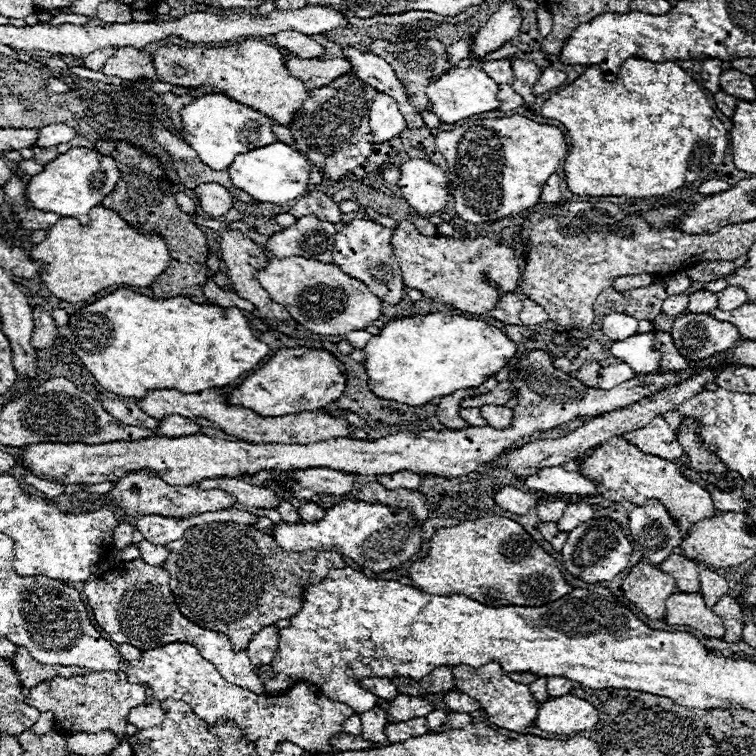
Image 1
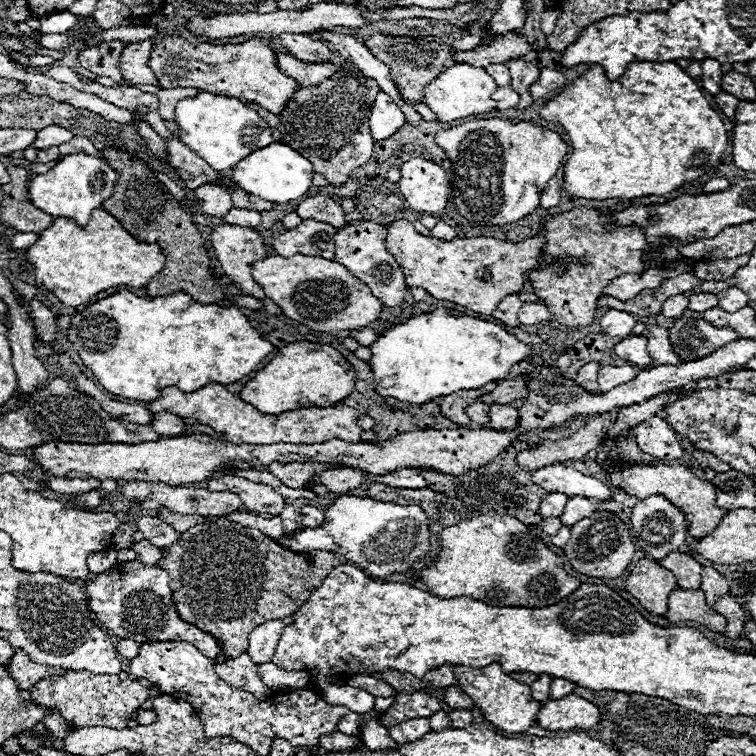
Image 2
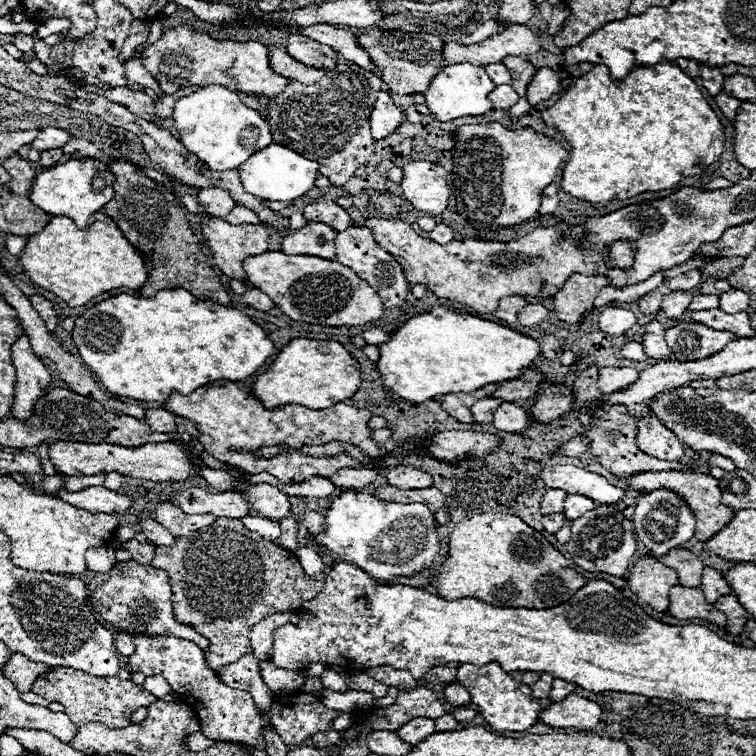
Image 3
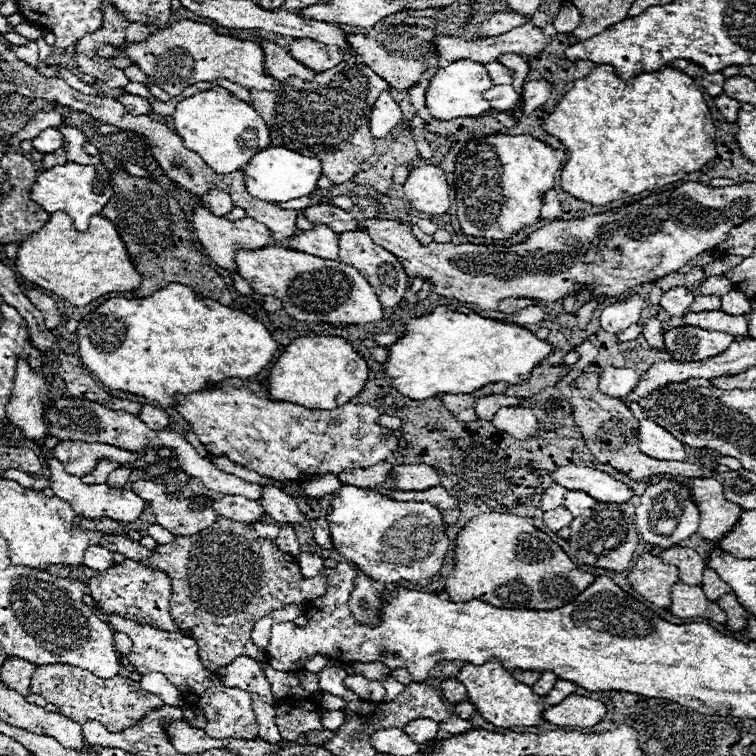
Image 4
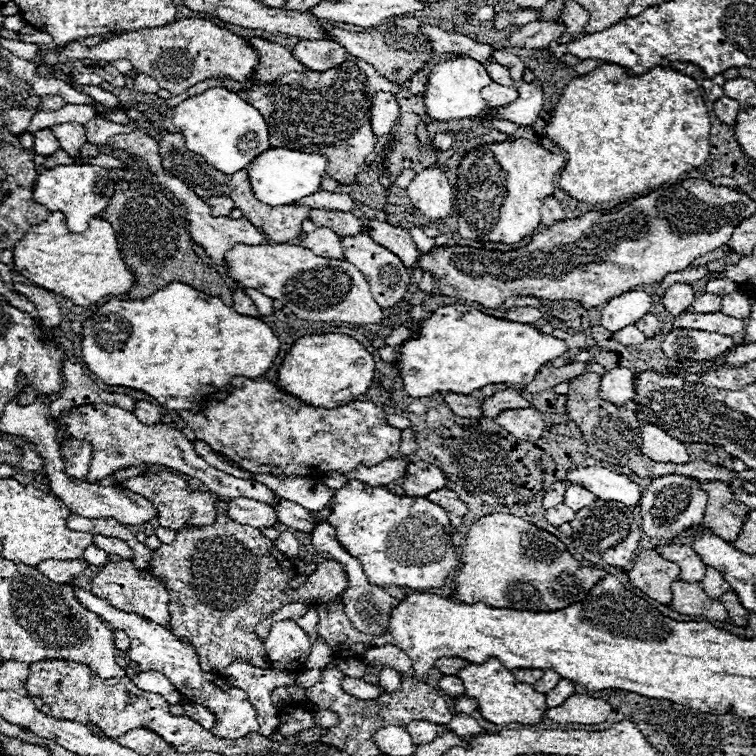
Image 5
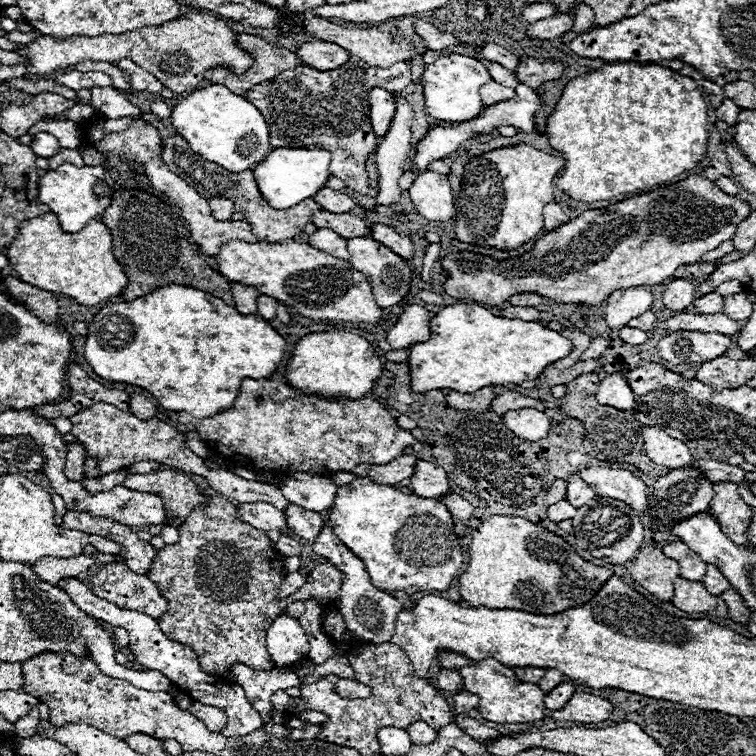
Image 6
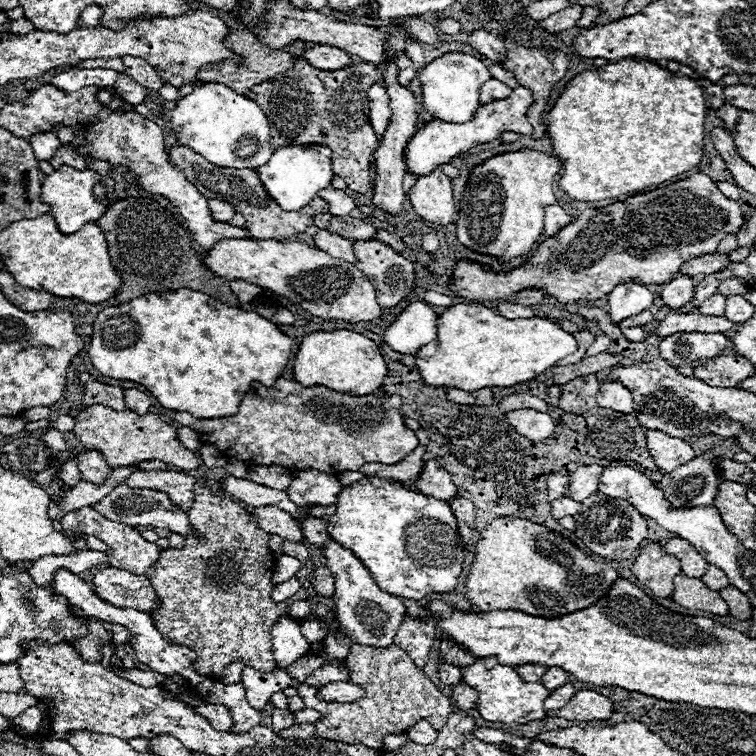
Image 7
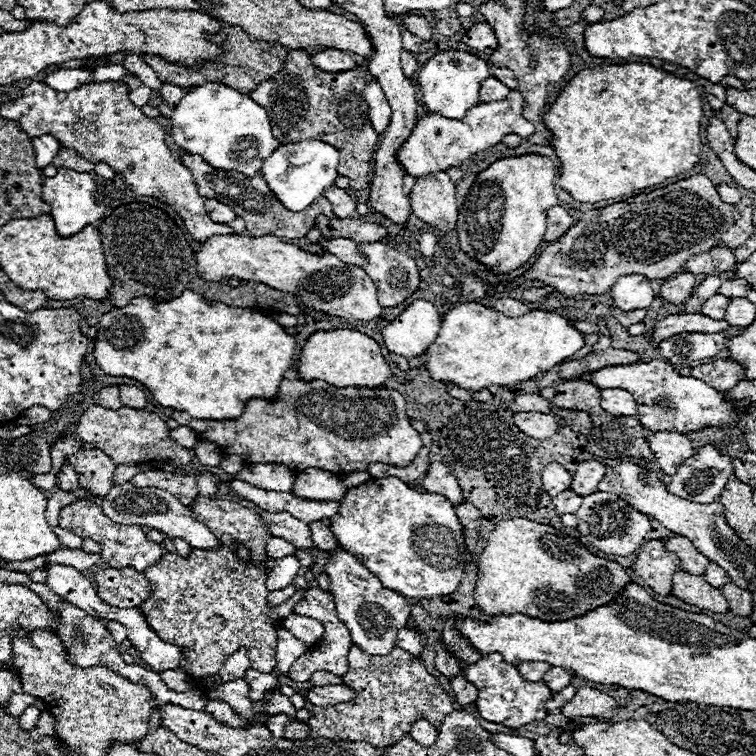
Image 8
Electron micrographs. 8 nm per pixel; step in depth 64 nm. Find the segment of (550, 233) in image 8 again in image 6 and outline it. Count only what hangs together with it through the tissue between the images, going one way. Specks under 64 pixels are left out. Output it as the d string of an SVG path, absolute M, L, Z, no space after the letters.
M556 202L546 204L542 212L544 212L544 230L546 230L546 232L556 230L558 226L562 226L562 224L566 224L566 222L570 220L570 218L564 214L564 210L562 210Z

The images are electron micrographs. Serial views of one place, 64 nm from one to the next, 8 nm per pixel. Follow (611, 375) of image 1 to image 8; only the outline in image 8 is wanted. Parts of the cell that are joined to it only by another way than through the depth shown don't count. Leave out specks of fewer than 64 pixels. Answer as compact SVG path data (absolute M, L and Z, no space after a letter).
M606 388L600 396L600 406L612 416L636 416L636 400L630 392L620 388Z

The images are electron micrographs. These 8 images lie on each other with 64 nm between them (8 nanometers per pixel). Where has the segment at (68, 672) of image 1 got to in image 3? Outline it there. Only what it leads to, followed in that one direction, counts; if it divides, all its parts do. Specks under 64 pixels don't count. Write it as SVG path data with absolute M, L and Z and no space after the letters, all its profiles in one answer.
M12 654L10 660L2 666L2 674L14 684L14 688L18 688L18 692L30 692L34 680L46 670L50 670L50 666L32 662L22 654Z

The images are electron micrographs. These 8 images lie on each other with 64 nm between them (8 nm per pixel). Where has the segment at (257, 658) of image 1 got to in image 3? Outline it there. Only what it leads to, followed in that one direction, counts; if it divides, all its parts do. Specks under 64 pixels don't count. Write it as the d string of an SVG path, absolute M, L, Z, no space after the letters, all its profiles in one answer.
M290 610L290 612L276 612L268 618L262 618L258 624L254 624L252 628L252 648L254 648L254 656L262 662L262 660L268 660L270 658L270 652L272 652L272 632L274 628L290 622L290 618L296 616L296 610Z

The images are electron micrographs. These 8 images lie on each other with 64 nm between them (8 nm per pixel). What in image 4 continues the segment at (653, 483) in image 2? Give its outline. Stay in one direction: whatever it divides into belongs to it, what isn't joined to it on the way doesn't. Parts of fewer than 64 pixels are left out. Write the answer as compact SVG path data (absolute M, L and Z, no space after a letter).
M682 478L682 482L690 486L694 500L698 500L698 508L702 508L702 520L698 528L698 534L702 538L720 540L738 524L738 518L744 512L744 508L726 500L722 480Z

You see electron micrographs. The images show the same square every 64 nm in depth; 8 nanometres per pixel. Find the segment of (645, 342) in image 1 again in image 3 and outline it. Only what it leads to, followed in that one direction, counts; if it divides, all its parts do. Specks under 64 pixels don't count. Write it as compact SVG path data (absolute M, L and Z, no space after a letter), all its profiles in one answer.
M626 342L620 350L620 354L628 360L638 360L638 362L644 362L646 360L646 354L644 354L644 348L640 342Z

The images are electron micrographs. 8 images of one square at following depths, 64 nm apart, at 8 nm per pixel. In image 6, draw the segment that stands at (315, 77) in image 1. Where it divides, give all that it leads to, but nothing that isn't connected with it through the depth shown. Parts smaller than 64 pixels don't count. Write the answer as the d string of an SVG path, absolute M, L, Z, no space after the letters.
M244 32L236 34L236 44L240 50L248 52L254 58L252 66L244 74L234 74L228 68L216 66L216 68L206 70L204 76L208 82L218 82L218 84L230 88L238 96L244 96L248 92L248 88L252 88L254 84L272 80L276 74L300 64L298 56L294 52L290 52L286 48L278 48L252 34L244 34Z

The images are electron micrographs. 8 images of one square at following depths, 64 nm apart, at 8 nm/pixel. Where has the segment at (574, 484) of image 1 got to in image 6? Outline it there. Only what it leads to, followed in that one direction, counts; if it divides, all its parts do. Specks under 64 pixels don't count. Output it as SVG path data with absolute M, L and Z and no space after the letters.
M596 466L582 470L582 478L588 484L594 484L594 492L598 492L600 498L622 500L630 504L634 510L656 518L656 510L648 506L648 494L646 494L648 486L642 482L642 478L634 476L630 470Z

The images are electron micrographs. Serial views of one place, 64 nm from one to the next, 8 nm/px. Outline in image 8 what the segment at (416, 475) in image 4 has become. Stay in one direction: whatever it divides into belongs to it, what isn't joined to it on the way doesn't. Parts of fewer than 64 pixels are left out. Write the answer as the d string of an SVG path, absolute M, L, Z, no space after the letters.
M432 462L424 480L422 480L422 486L426 488L426 492L446 496L446 500L450 500L454 506L464 502L462 488L460 488L456 476L452 474L452 470L446 464Z

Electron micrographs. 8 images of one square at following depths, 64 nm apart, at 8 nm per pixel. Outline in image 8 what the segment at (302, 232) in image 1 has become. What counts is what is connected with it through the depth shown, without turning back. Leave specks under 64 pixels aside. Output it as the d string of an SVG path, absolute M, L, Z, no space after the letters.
M322 238L326 250L334 256L338 256L342 262L346 264L354 264L354 266L364 266L366 264L366 254L360 252L358 242L348 240L348 238L334 238L334 240L326 240Z

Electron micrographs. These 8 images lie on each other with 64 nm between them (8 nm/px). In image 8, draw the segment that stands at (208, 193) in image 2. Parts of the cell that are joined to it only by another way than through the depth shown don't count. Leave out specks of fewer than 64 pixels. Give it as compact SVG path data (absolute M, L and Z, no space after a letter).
M214 198L206 200L206 210L208 210L208 216L214 222L220 222L220 224L230 224L236 218L236 214L232 212L230 206L226 206L226 204L222 204L222 202L214 200Z

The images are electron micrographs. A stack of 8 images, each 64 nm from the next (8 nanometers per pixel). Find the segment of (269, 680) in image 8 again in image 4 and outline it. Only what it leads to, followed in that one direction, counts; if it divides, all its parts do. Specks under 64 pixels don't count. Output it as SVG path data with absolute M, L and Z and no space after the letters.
M240 656L232 662L232 666L226 666L222 674L224 674L222 676L224 684L230 684L234 688L242 688L252 696L252 706L254 706L256 720L258 720L258 726L260 726L258 736L262 736L262 740L270 740L270 744L278 744L282 738L280 738L280 732L278 732L278 726L276 726L276 706L274 706L274 698L272 698L272 686L268 682L260 662L250 660L248 656Z

